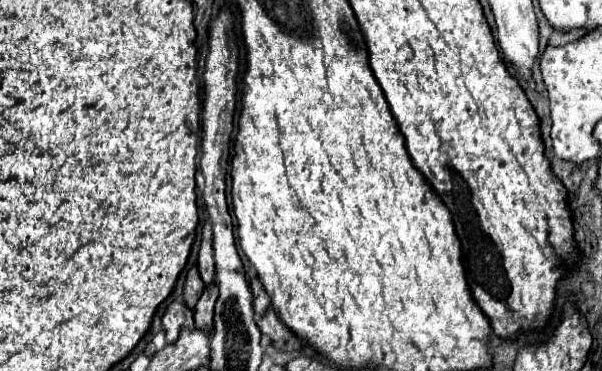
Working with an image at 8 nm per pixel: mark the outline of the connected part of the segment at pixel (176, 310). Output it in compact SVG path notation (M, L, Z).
M173 302L167 308L165 316L163 316L163 328L165 328L165 334L167 334L167 344L177 342L181 328L189 328L189 330L195 328L195 324L193 324L193 312L185 304Z

